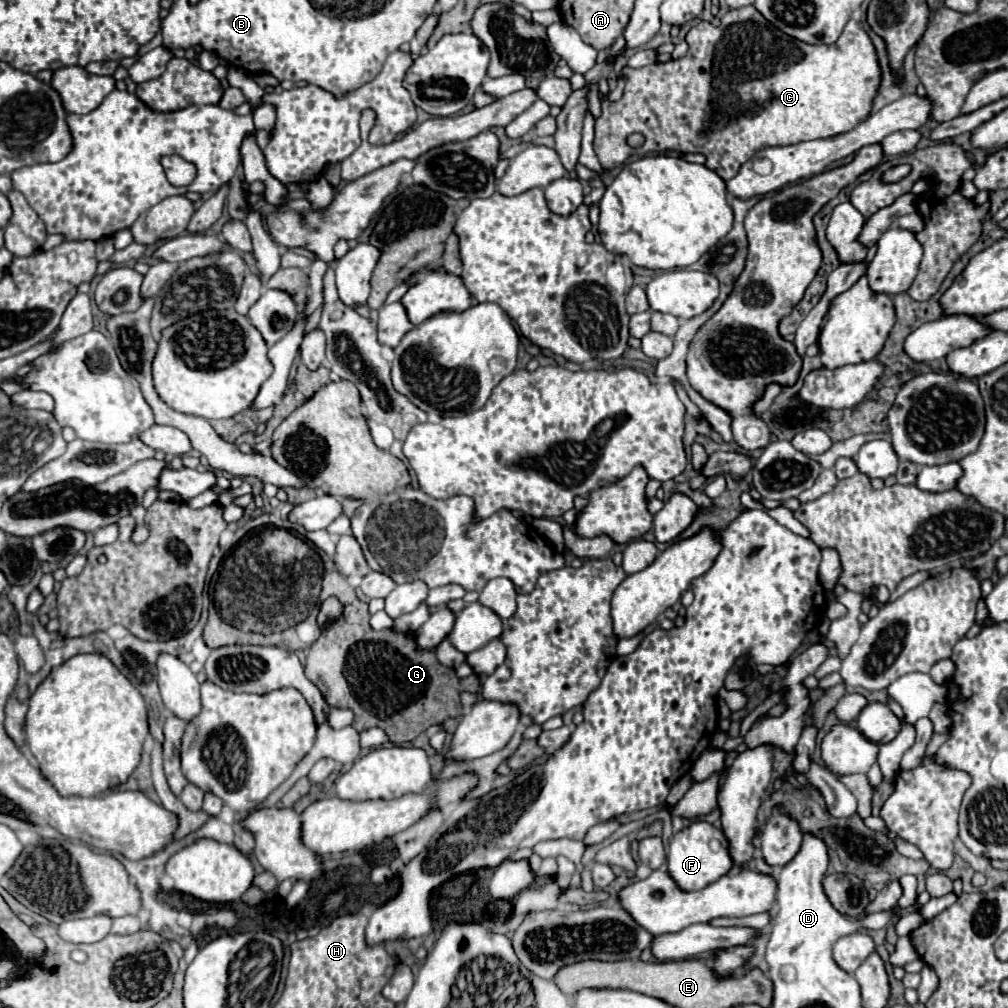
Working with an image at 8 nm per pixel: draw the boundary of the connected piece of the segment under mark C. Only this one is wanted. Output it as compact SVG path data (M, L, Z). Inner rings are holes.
M754 6L728 10L720 22L720 26L712 26L710 22L696 24L694 32L686 34L690 48L678 60L654 62L636 70L626 66L622 70L626 78L624 96L618 102L602 102L602 116L596 120L594 150L604 170L620 166L632 154L698 152L706 156L710 170L722 180L730 180L754 152L766 146L788 146L838 136L868 118L880 82L880 66L872 40L858 22L850 20L840 38L830 46L810 46L786 36ZM632 132L644 134L646 142L640 148L626 144L626 136Z

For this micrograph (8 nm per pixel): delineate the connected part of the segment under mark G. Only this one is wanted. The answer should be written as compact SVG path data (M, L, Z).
M352 602L344 606L342 616L336 620L328 622L322 628L320 638L310 646L310 654L306 660L306 678L314 684L320 686L326 702L336 708L350 708L354 710L354 728L358 732L378 726L382 728L394 744L410 742L416 736L422 734L422 724L424 730L436 724L444 724L448 718L458 718L462 714L462 704L460 704L460 694L462 692L478 692L480 690L480 678L476 674L468 678L456 676L452 668L444 666L444 692L442 692L442 664L436 660L434 650L420 650L416 648L414 640L410 634L398 634L394 630L372 630L370 624L370 614L368 614L368 604L366 602Z

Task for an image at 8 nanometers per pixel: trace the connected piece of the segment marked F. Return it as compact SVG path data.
M704 820L692 822L684 830L676 832L668 842L668 872L684 892L706 888L714 880L728 874L730 868L732 868L732 858L728 854L728 842L722 830L714 828Z

